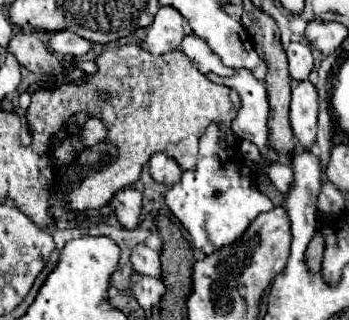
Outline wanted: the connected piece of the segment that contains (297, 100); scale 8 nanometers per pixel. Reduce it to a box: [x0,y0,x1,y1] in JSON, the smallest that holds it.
[289,81,317,151]

